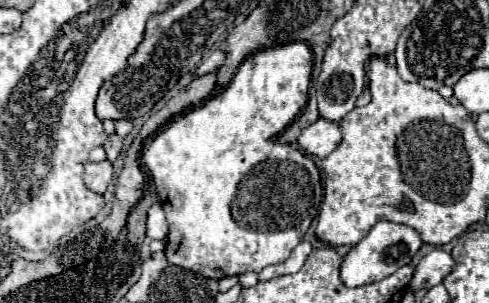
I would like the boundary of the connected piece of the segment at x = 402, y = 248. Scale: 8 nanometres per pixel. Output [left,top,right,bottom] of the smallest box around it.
[339,221,423,287]

